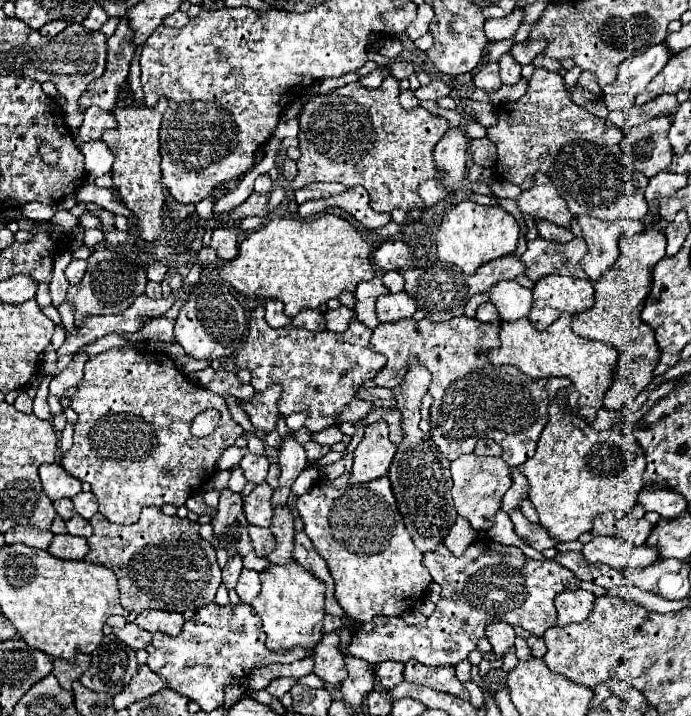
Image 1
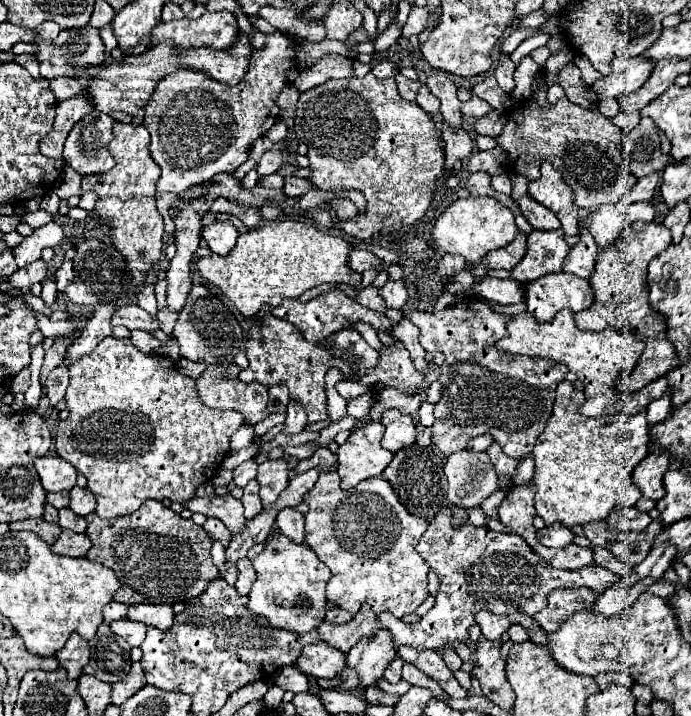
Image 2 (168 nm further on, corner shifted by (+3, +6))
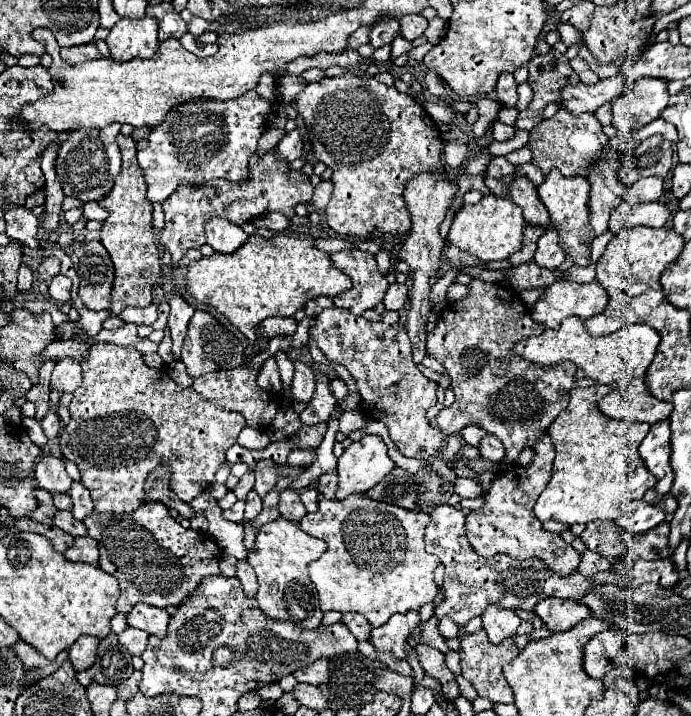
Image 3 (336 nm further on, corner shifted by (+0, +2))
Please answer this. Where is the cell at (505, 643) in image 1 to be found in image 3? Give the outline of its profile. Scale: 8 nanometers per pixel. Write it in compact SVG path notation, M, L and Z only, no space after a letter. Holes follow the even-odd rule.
M490 605L484 611L482 619L484 619L484 631L488 633L488 637L494 645L502 643L508 637L514 637L516 629L522 621L522 619L518 619L518 615L512 609L502 609L496 605Z

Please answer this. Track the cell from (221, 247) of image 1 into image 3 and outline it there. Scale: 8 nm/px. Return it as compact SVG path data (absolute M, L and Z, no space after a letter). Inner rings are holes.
M214 217L206 223L206 243L218 253L234 253L242 243L246 243L248 235L228 219Z

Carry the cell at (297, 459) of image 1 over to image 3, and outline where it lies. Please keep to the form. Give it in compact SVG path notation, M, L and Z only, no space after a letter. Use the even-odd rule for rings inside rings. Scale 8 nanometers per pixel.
M294 361L294 367L296 367L296 373L292 379L292 395L298 403L308 403L314 395L314 387L316 387L314 371L308 365L298 363L298 361Z

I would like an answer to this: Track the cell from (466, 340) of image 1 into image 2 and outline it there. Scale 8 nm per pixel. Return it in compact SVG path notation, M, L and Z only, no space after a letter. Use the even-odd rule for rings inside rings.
M467 297L455 305L449 305L443 311L425 313L425 311L403 311L405 319L411 319L421 331L419 341L423 349L431 355L443 353L445 363L441 365L441 401L435 403L435 423L431 427L433 431L433 447L441 451L443 455L451 455L455 451L461 451L467 447L467 443L483 433L491 433L495 441L499 441L505 455L523 459L531 455L535 441L539 433L545 429L553 403L555 403L555 389L559 381L565 379L565 373L569 371L565 365L547 361L547 359L531 359L531 357L519 357L511 353L501 353L495 349L495 341L503 339L507 335L507 321L511 317L495 313L487 303L481 303L479 299Z

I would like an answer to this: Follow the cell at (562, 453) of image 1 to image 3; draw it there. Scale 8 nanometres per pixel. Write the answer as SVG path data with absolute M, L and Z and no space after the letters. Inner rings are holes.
M608 385L574 387L568 407L548 427L548 435L556 447L552 479L540 493L534 513L540 521L560 521L566 525L590 521L618 521L630 503L644 497L658 481L648 473L638 455L638 447L650 425L616 421L598 411L598 401L608 393Z

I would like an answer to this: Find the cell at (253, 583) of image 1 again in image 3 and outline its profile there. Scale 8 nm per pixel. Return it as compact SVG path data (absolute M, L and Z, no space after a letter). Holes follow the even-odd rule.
M242 559L242 561L238 561L236 569L238 569L238 571L236 571L236 577L240 579L244 593L246 593L248 597L254 597L256 591L258 591L258 583L256 583L256 573L254 573L252 565L250 565L246 559Z

